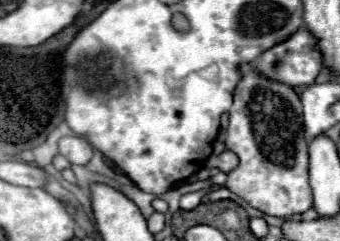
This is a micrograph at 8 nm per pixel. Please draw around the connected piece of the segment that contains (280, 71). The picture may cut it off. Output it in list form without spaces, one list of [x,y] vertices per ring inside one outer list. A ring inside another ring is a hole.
[[[301,29],[287,41],[261,53],[251,65],[265,79],[281,81],[289,87],[307,87],[321,71],[321,53],[317,49],[317,39]]]

